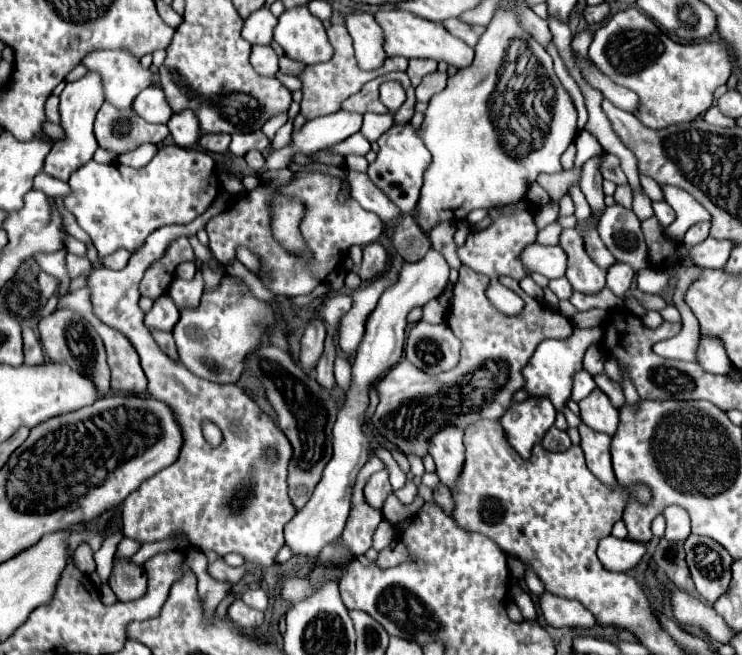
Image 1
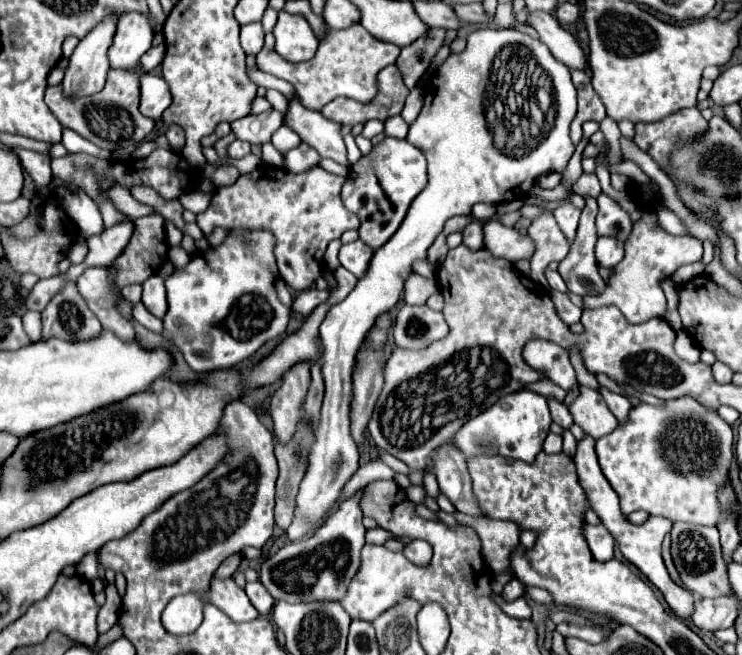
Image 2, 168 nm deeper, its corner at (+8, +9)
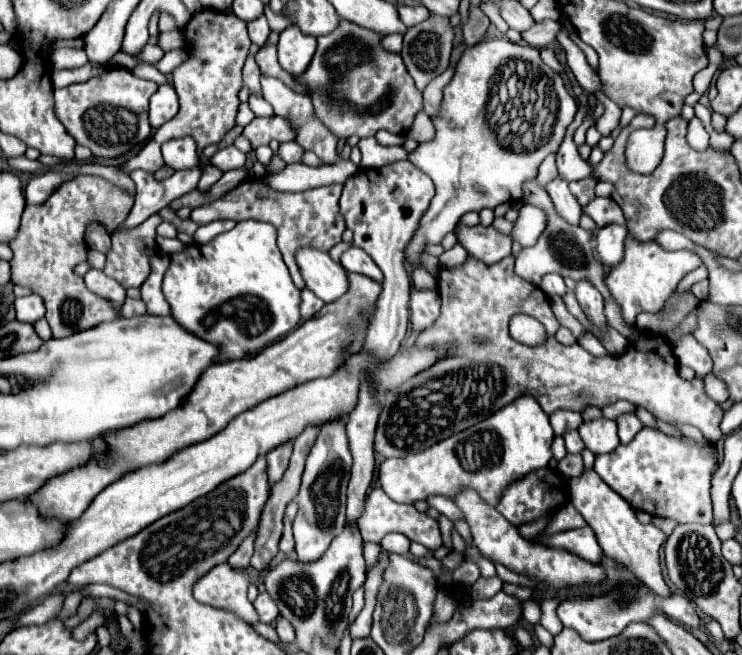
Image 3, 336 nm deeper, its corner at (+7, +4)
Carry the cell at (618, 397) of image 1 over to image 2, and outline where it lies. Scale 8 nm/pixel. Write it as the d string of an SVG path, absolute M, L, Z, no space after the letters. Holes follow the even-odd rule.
M601 386L601 388L599 388L599 392L601 392L601 396L605 398L605 402L607 402L609 410L615 414L615 418L617 418L619 422L625 422L627 412L631 410L629 400L627 400L627 398L623 398L623 396L621 396L621 394L617 394L617 392L607 390L605 386Z

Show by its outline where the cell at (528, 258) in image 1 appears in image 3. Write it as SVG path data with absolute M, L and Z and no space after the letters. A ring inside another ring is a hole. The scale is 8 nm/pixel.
M456 227L458 243L476 259L492 265L512 253L512 237L496 231L494 227Z

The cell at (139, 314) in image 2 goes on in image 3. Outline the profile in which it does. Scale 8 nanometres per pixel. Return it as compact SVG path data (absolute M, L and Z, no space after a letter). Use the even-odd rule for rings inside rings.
M126 297L124 299L124 305L120 307L120 315L124 317L134 317L134 315L142 315L146 311L146 305L142 299L130 299Z

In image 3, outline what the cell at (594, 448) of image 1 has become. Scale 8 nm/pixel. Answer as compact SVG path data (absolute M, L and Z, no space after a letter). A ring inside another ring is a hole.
M584 471L580 477L570 479L570 501L580 511L584 521L590 525L590 529L596 535L596 541L600 543L602 551L616 559L618 563L626 565L646 587L650 587L654 593L668 595L670 589L662 579L660 573L660 545L664 543L664 533L650 525L642 525L636 519L636 513L632 505L628 505L620 495L616 495L598 475L596 471Z

